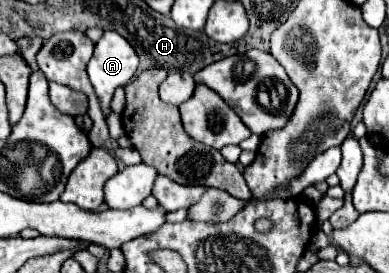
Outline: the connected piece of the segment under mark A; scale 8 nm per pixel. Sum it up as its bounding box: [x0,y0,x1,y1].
[88,31,138,115]

